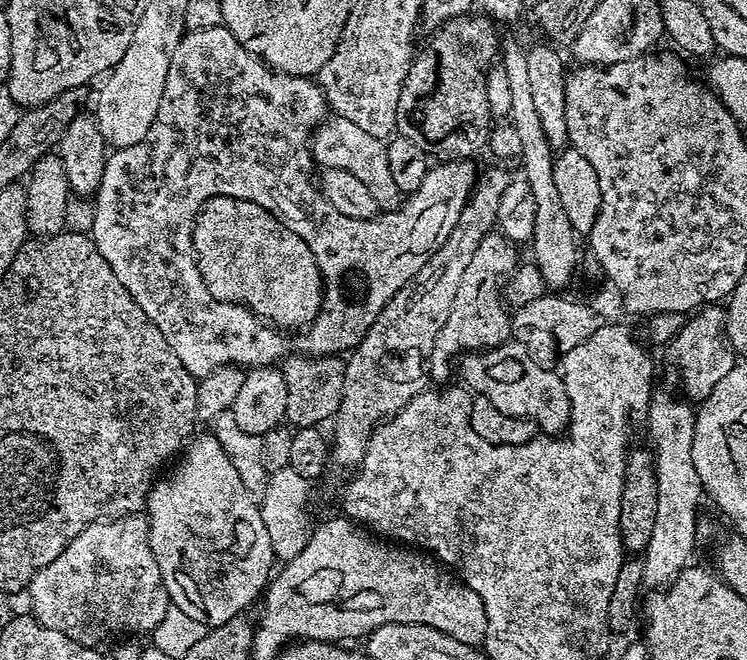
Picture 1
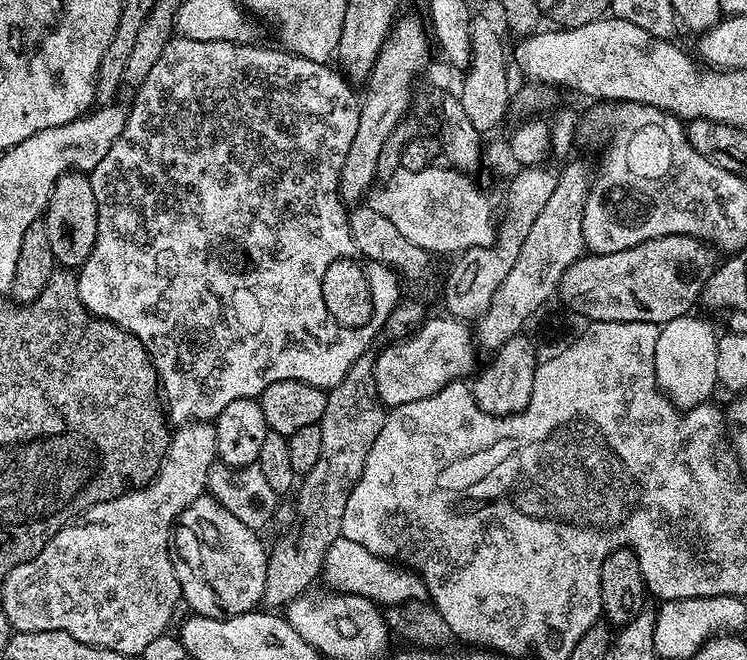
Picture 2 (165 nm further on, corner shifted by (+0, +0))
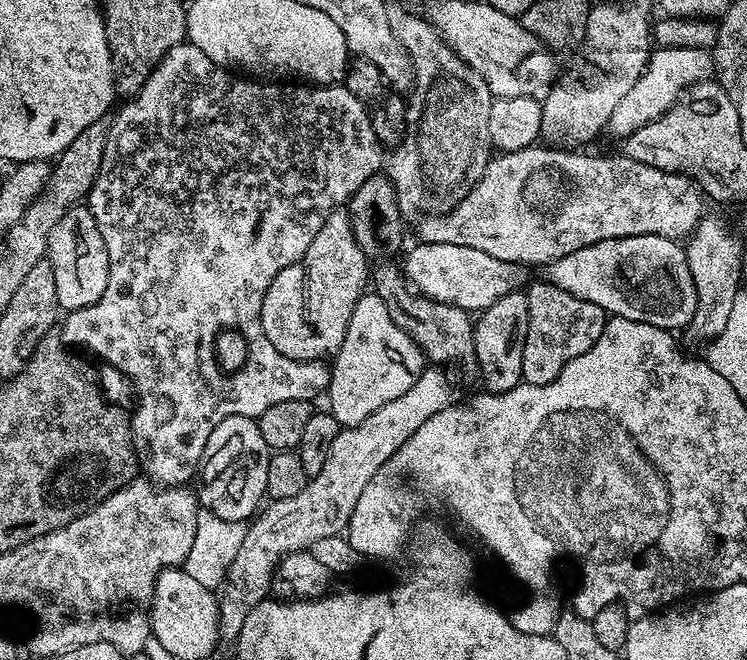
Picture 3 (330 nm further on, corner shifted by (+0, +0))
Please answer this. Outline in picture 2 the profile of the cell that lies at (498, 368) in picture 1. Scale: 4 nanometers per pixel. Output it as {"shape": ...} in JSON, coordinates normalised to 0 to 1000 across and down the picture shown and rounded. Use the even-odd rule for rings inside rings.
{"shape":[[[598,476],[584,479],[580,485],[569,483],[539,512],[526,515],[530,517],[517,523],[501,539],[503,589],[509,608],[521,620],[578,600],[597,583],[621,573],[627,562],[631,565],[639,556],[640,527],[635,520],[633,498],[622,486]]]}

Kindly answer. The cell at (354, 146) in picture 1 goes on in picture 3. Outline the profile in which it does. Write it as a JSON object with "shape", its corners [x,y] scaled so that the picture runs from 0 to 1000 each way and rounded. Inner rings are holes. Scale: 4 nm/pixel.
{"shape":[[[723,223],[660,235],[643,274],[628,288],[624,300],[618,300],[618,306],[613,306],[610,315],[593,324],[574,324],[561,335],[561,362],[570,370],[635,373],[635,379],[645,379],[672,397],[727,403],[811,361],[881,355],[910,367],[932,350],[937,329],[944,326],[944,298],[925,267],[890,261],[886,255],[845,242],[834,233],[786,236],[782,227]]]}

